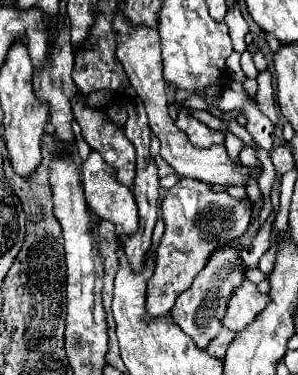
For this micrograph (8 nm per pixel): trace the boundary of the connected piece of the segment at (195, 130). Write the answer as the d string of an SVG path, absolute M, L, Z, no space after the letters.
M181 110L177 116L177 128L183 130L189 138L189 142L195 148L211 148L215 144L225 146L225 134L221 130L209 130L203 122L193 118L187 110Z

